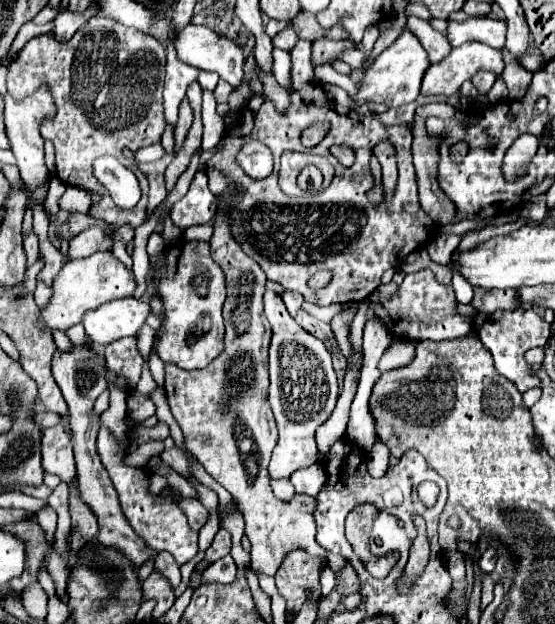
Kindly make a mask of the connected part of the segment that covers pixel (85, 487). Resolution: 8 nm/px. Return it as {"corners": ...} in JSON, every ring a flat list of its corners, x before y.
{"corners":[[72,347,70,353,56,351,52,361,52,373,54,379,68,403,70,409,70,437,74,443,74,459,78,469,78,481,80,481,80,495,82,501,92,509,92,513,98,519,98,535,96,543,102,547,112,547,126,555,132,561,132,567,142,567,146,561,156,559,158,551,148,547,140,535,134,533,134,529,128,525,128,519,124,517,116,491,112,489,112,481,108,481,106,469,100,465,100,457,96,453,96,435,100,429,100,415,94,413,94,401,100,397,102,391,106,391,106,375,108,369,102,361,102,355,98,355,92,347]]}

